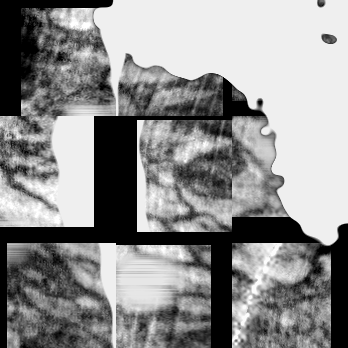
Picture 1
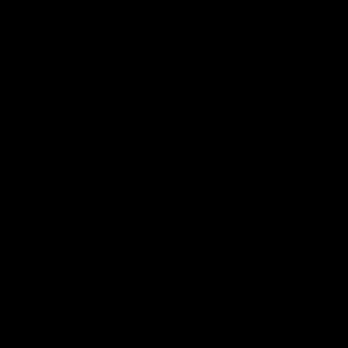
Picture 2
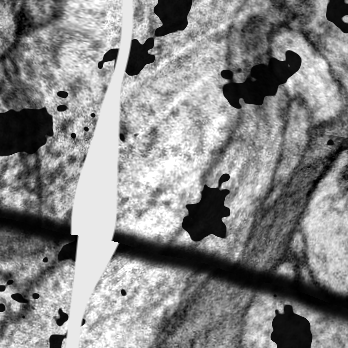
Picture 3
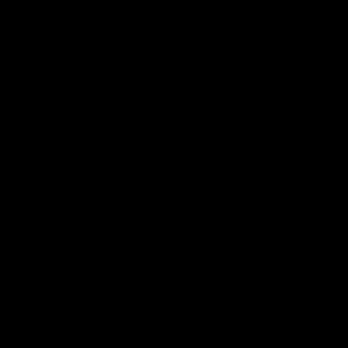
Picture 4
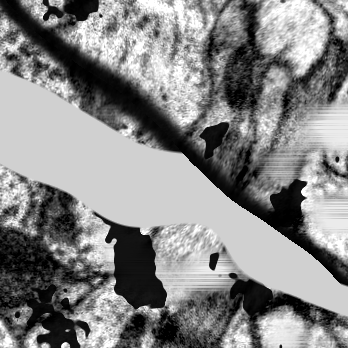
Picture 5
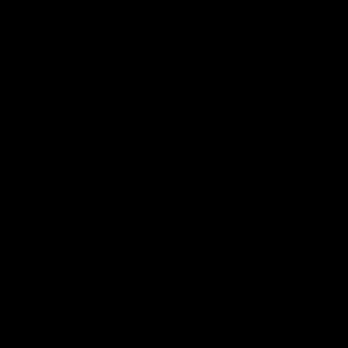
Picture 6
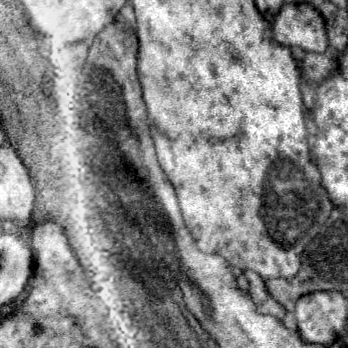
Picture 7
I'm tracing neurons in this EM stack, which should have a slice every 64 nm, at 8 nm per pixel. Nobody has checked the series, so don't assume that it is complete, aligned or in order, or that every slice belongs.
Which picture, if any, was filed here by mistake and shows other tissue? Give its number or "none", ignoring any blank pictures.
1

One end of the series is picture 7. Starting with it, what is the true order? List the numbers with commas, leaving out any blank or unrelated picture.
7, 5, 3

